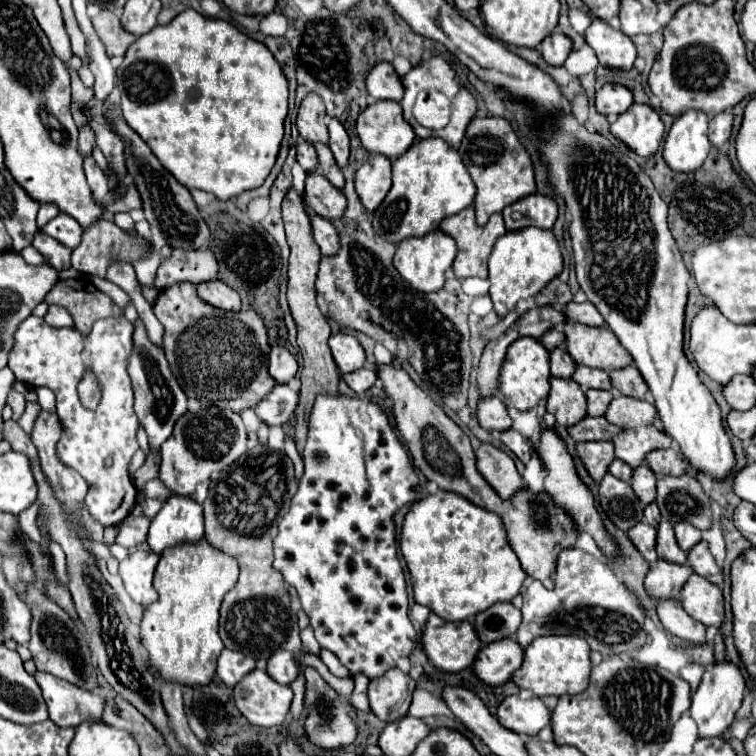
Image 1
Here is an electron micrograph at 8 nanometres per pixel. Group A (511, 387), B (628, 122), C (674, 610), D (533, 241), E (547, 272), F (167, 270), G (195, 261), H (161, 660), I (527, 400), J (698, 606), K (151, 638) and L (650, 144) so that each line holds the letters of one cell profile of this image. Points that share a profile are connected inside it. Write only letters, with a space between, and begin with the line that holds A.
A I
B L
C
D E
F G
H K
J

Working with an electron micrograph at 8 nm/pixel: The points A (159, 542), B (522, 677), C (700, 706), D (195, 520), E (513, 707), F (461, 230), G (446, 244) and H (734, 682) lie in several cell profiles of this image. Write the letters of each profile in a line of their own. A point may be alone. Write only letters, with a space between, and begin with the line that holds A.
A D
B
C H
E
F
G

